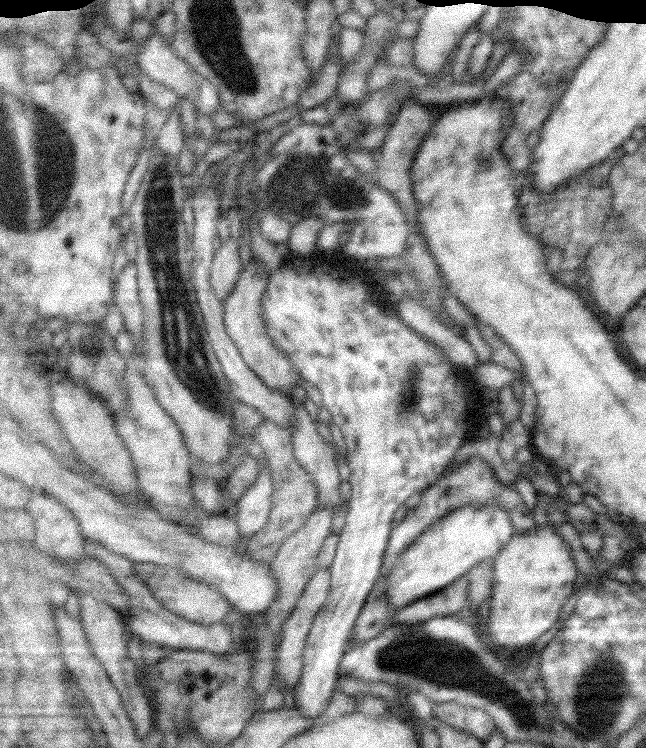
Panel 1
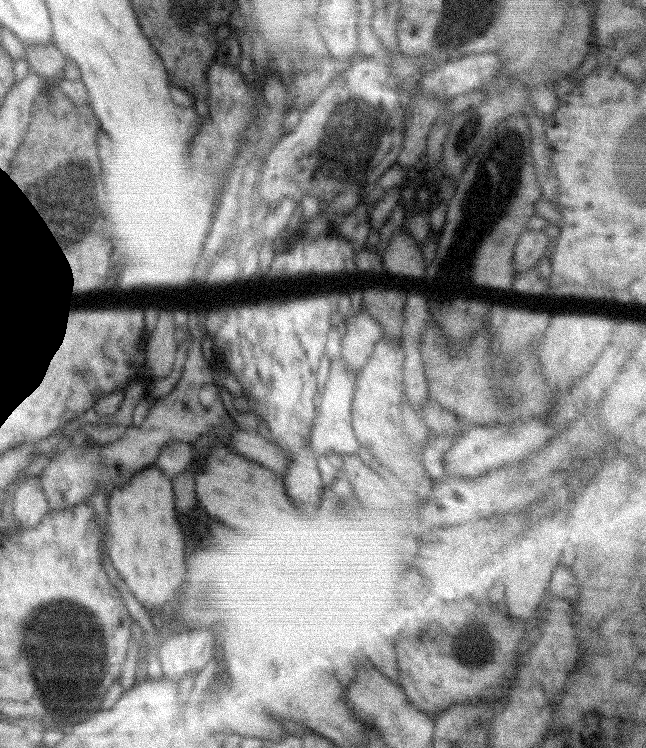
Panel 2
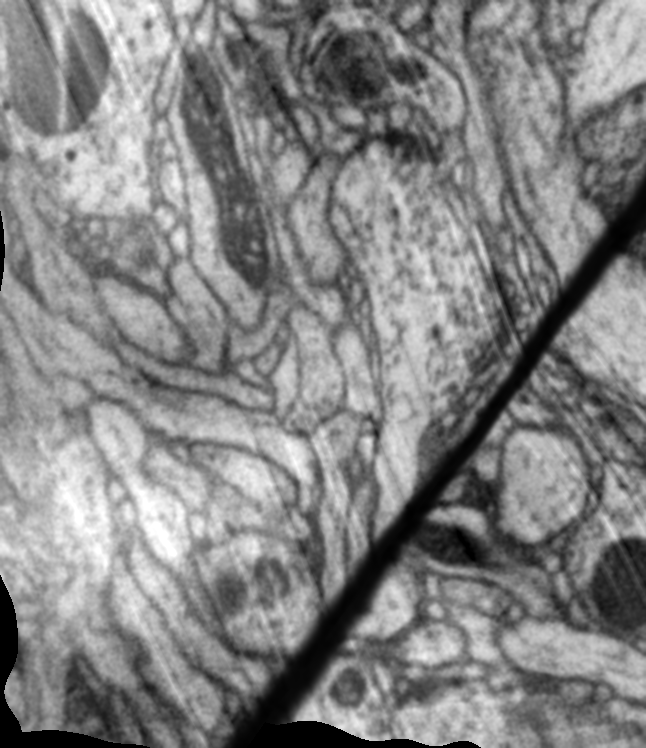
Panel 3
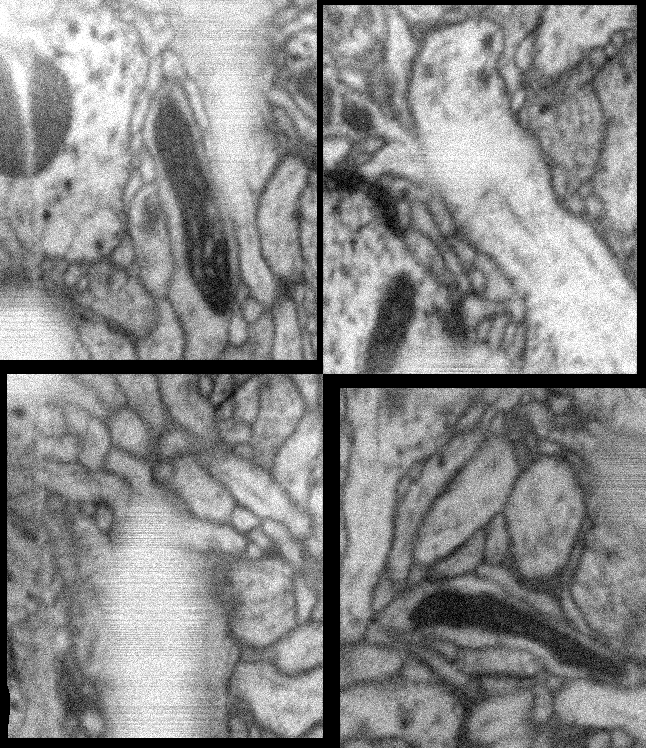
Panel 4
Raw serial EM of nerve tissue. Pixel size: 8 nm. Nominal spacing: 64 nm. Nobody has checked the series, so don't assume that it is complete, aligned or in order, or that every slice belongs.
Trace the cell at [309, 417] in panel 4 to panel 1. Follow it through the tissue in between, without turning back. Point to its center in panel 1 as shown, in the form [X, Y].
[297, 557]

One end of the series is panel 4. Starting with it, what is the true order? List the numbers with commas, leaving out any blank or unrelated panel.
4, 1, 3, 2

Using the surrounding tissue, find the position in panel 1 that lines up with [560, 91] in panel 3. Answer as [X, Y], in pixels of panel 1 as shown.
[507, 192]

